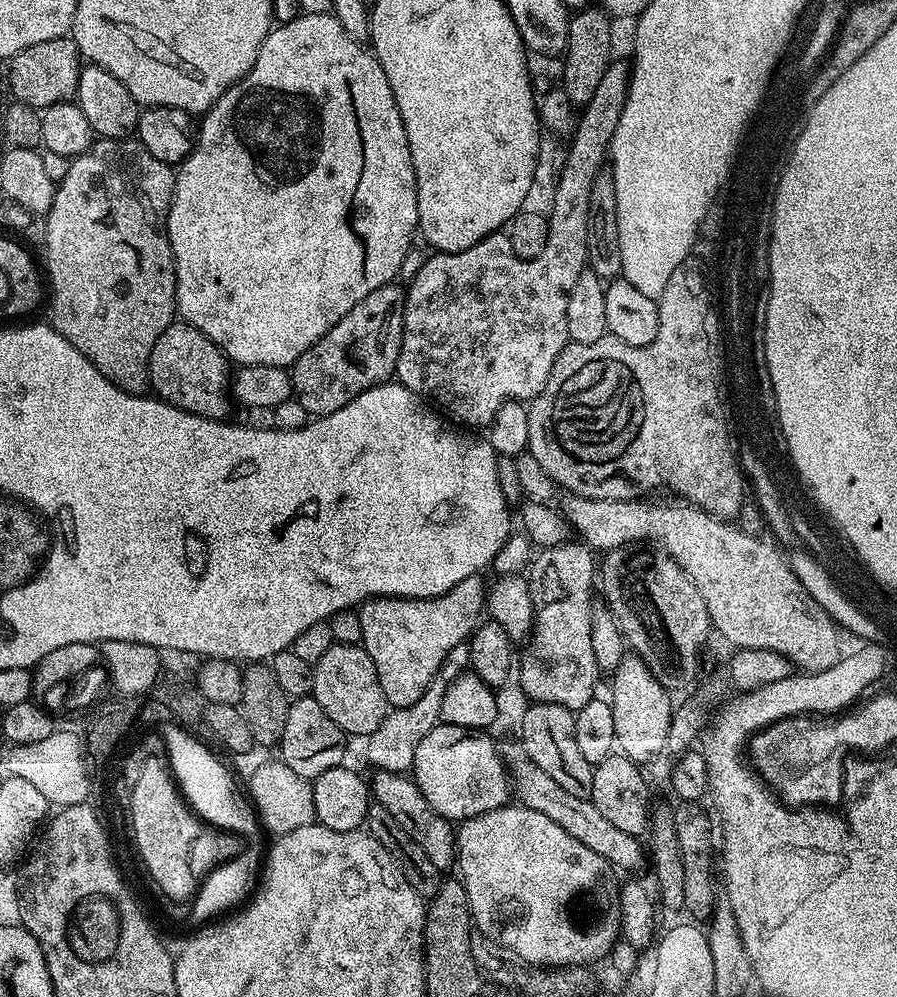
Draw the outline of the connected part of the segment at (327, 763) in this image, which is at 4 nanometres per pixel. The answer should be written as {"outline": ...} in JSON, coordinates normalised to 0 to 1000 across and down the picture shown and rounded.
{"outline":[[[336,698],[327,701],[321,707],[318,731],[314,732],[310,747],[313,758],[311,761],[323,772],[328,772],[328,776],[347,784],[352,779],[363,776],[363,772],[378,770],[385,765],[384,742],[386,743],[385,735],[366,719],[363,712],[355,708],[352,699]]]}

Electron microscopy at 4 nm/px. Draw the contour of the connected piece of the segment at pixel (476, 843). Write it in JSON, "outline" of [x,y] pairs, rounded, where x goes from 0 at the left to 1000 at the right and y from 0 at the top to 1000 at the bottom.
{"outline":[[[563,808],[550,814],[538,814],[536,818],[530,818],[528,820],[516,823],[516,825],[507,831],[508,862],[511,864],[511,872],[513,871],[511,879],[522,898],[522,910],[526,916],[526,921],[532,932],[535,932],[536,929],[582,929],[582,931],[586,931],[586,925],[591,925],[591,929],[593,929],[591,933],[600,933],[600,935],[604,933],[606,937],[618,937],[618,935],[620,935],[618,925],[620,925],[620,921],[624,921],[624,917],[618,919],[618,917],[609,917],[609,915],[629,915],[629,909],[631,909],[631,905],[638,901],[638,897],[644,895],[644,893],[649,893],[649,891],[656,891],[658,887],[662,887],[662,891],[667,891],[667,893],[676,893],[674,884],[670,879],[673,875],[673,870],[676,870],[676,864],[661,855],[661,853],[651,849],[649,845],[637,840],[627,828],[621,824],[614,823],[609,816],[600,816],[600,812],[591,812],[583,808],[576,808],[576,810],[571,809],[572,808]]]}

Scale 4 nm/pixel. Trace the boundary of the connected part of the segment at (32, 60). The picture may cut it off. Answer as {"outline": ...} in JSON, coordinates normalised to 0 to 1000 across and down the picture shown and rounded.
{"outline":[[[66,36],[56,42],[42,42],[42,46],[19,52],[10,64],[13,65],[9,68],[9,84],[21,103],[48,110],[79,101],[85,95],[91,57],[84,40],[76,36]]]}

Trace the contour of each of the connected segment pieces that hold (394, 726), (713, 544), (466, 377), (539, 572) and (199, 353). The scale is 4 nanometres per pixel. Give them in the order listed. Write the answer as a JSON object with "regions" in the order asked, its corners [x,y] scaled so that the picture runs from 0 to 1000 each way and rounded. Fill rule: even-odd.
{"regions":[[[[521,645],[511,647],[506,652],[502,652],[498,662],[491,669],[491,677],[485,678],[479,684],[479,688],[470,696],[470,700],[466,700],[466,704],[462,704],[452,710],[437,710],[433,719],[426,724],[426,728],[421,728],[421,732],[417,732],[410,739],[406,750],[406,754],[410,757],[410,762],[418,771],[426,774],[445,774],[454,775],[458,771],[462,764],[462,755],[466,753],[466,748],[470,745],[470,740],[475,740],[475,736],[479,736],[479,732],[484,732],[491,722],[491,709],[493,708],[493,700],[503,686],[511,678],[514,677],[523,669],[524,666],[524,650]]],[[[804,524],[799,534],[794,534],[794,538],[785,538],[785,562],[767,562],[767,569],[763,571],[778,588],[792,612],[794,629],[817,646],[817,651],[839,650],[841,653],[865,654],[884,667],[887,665],[890,669],[897,670],[901,676],[930,668],[939,660],[939,653],[934,638],[936,634],[925,616],[899,594],[886,579],[880,559],[873,558],[860,541],[846,542],[816,526],[819,525]]],[[[683,59],[678,65],[676,74],[671,82],[667,82],[667,90],[662,90],[662,98],[658,98],[656,104],[650,105],[649,111],[644,116],[644,123],[641,132],[635,137],[638,145],[633,148],[633,157],[629,160],[629,170],[624,173],[624,182],[620,185],[620,194],[615,197],[615,213],[611,217],[611,245],[600,258],[601,264],[606,264],[606,273],[593,273],[595,268],[592,261],[557,261],[557,241],[553,241],[553,233],[546,234],[542,239],[537,239],[528,247],[524,247],[514,253],[486,253],[482,258],[474,260],[469,264],[463,277],[458,278],[454,286],[450,299],[450,330],[448,331],[448,347],[444,351],[444,363],[439,374],[440,380],[445,384],[453,386],[464,397],[476,399],[487,410],[496,409],[505,422],[514,421],[523,430],[540,429],[547,426],[553,418],[553,413],[567,403],[589,403],[594,397],[609,387],[613,379],[613,371],[618,371],[618,363],[627,355],[627,351],[632,349],[635,340],[632,335],[632,303],[633,297],[640,291],[643,279],[651,273],[656,265],[656,230],[658,211],[656,211],[656,200],[660,197],[660,180],[669,173],[669,168],[674,168],[676,157],[680,152],[682,135],[689,126],[689,118],[693,118],[696,100],[700,97],[700,82],[702,79],[702,64],[699,59]]],[[[638,545],[608,550],[592,563],[593,578],[588,579],[588,584],[598,609],[595,643],[599,656],[612,662],[612,666],[611,670],[606,666],[593,666],[581,674],[579,671],[577,682],[580,678],[580,690],[592,703],[644,712],[666,697],[664,681],[670,681],[671,675],[662,664],[662,647],[658,644],[660,588],[662,592],[667,566],[660,563],[662,554],[654,546]]],[[[194,323],[185,331],[181,331],[176,343],[172,343],[172,351],[167,351],[165,385],[168,392],[187,405],[198,407],[212,415],[247,421],[255,416],[254,369],[256,370],[256,365],[250,354],[237,341],[230,339],[230,335],[211,325]]]]}

